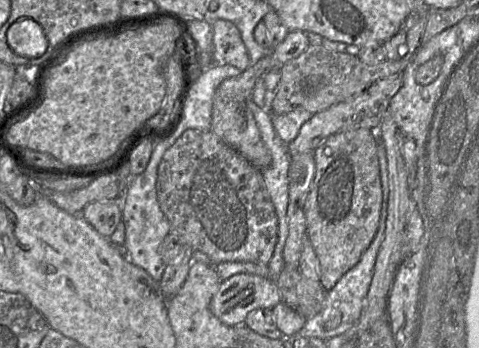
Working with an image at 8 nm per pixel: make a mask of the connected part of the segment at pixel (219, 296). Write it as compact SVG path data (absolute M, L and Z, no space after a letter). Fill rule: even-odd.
M236 274L223 281L210 302L210 310L223 324L243 325L246 316L258 308L273 308L281 302L281 296L275 281L252 274Z

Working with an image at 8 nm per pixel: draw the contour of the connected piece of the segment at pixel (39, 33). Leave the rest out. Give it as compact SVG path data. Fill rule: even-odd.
M20 18L7 30L9 47L19 56L39 58L47 50L48 40L42 26L31 18Z

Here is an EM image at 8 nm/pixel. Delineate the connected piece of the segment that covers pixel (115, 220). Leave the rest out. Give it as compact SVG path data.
M91 202L81 212L83 218L101 235L109 238L122 220L122 210L116 202Z

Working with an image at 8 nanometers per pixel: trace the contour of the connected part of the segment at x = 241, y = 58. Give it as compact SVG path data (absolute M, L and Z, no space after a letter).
M218 19L213 23L214 65L232 65L240 71L250 66L249 55L238 28L230 21Z

